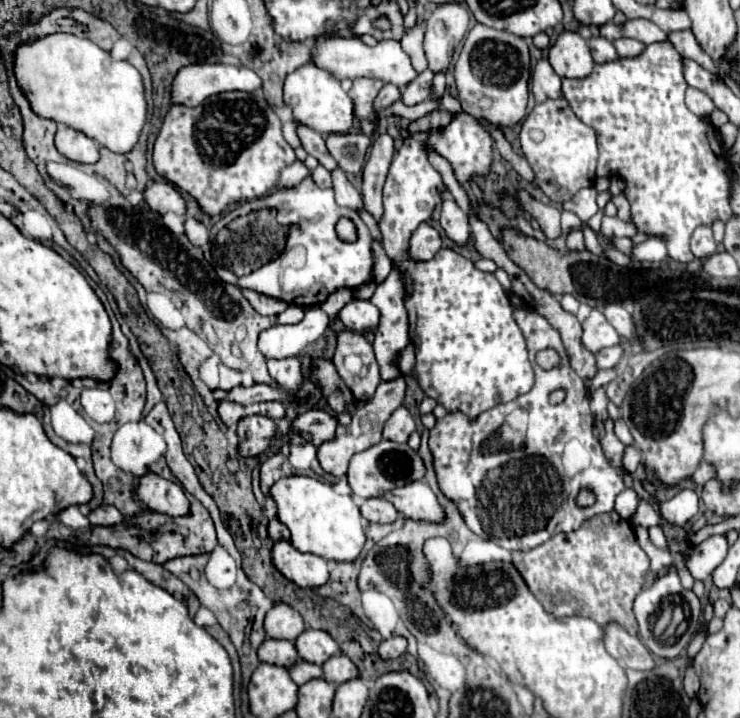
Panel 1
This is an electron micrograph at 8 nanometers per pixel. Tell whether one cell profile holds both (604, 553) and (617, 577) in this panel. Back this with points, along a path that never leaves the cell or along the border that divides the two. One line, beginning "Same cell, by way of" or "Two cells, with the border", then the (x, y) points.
Same cell, by way of (610, 565)

